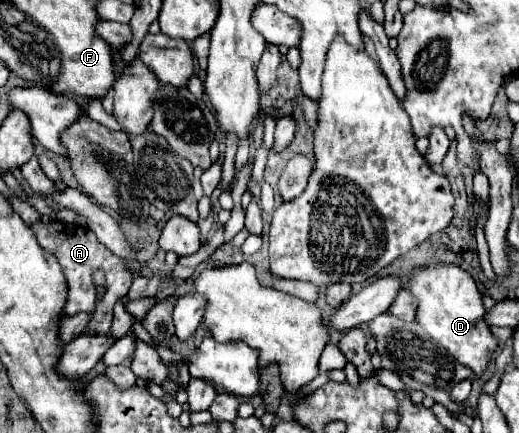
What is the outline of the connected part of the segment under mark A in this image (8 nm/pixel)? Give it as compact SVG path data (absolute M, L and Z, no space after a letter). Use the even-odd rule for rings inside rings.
M37 221L31 225L33 235L37 237L41 247L47 247L47 251L51 255L57 257L63 275L67 279L67 301L63 307L63 315L77 315L77 313L89 313L89 325L87 325L87 333L109 333L111 327L111 319L113 319L113 307L115 303L127 295L133 277L131 273L125 269L123 261L113 255L109 249L105 249L105 245L101 245L95 237L93 231L89 231L87 227L73 227L73 225L65 225L59 221ZM95 271L105 271L105 281L107 281L107 291L103 293L103 297L97 297L97 289L93 287L93 273Z

